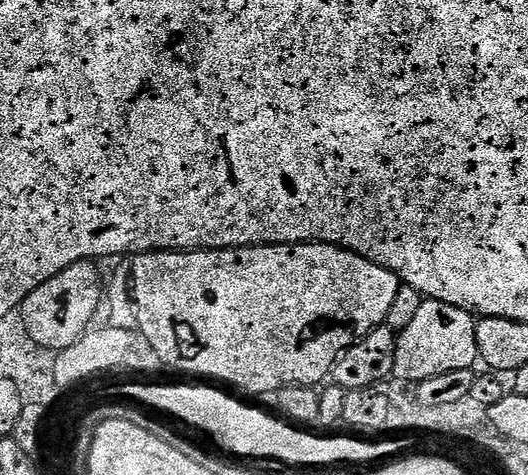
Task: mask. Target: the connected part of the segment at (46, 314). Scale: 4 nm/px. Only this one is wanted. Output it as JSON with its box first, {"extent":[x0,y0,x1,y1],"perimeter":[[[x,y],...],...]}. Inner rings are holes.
{"extent":[20,260,104,354],"perimeter":[[[81,260],[48,278],[48,282],[36,286],[36,290],[28,294],[22,303],[20,315],[28,334],[32,334],[40,346],[49,348],[55,354],[60,353],[78,342],[95,323],[94,315],[98,307],[101,309],[104,304],[104,276],[102,280],[98,266],[97,263]]]}

